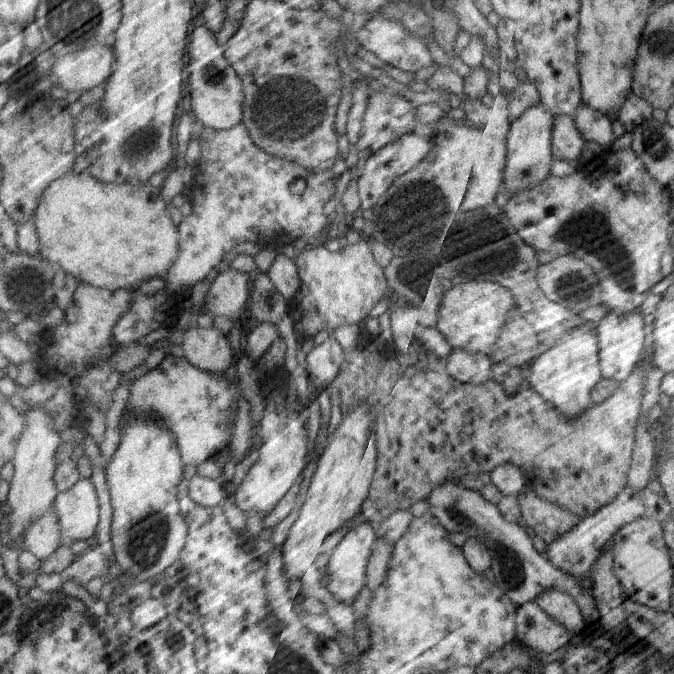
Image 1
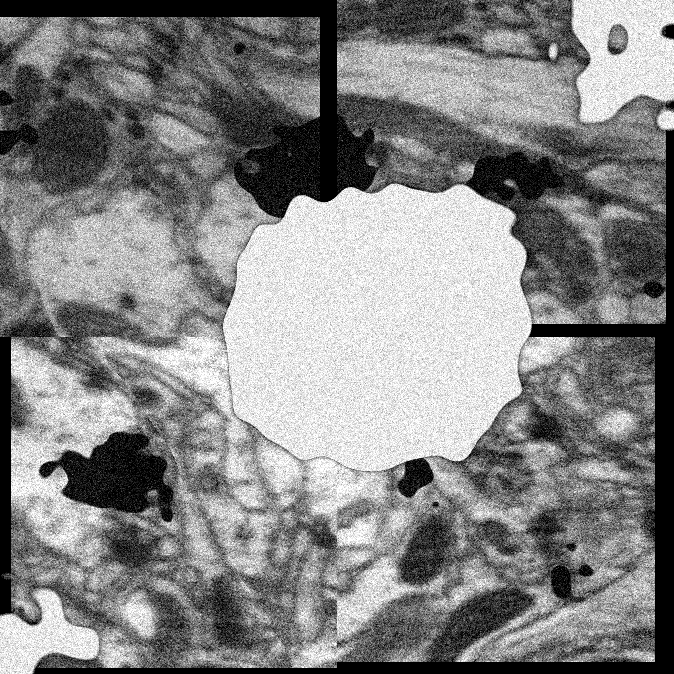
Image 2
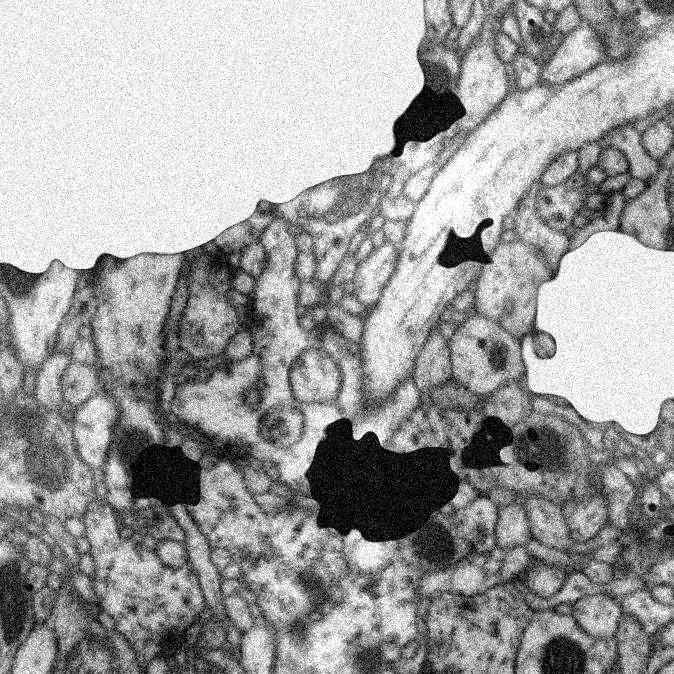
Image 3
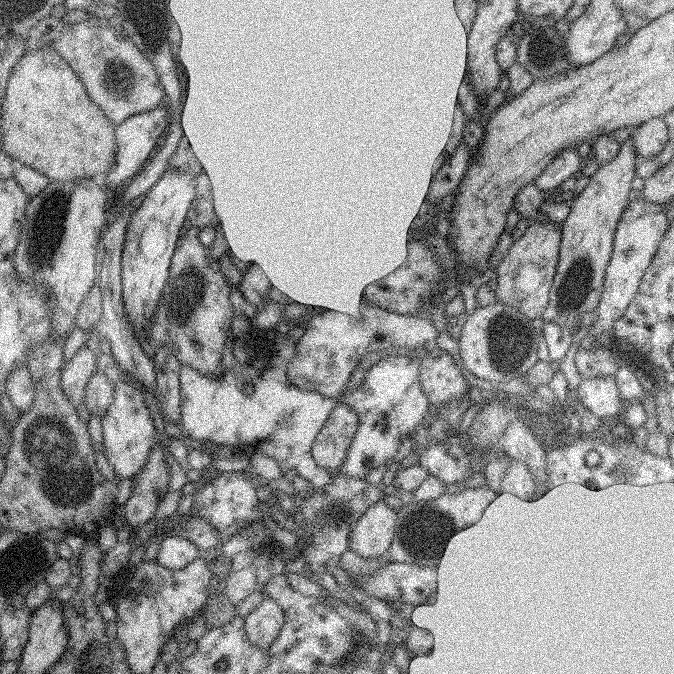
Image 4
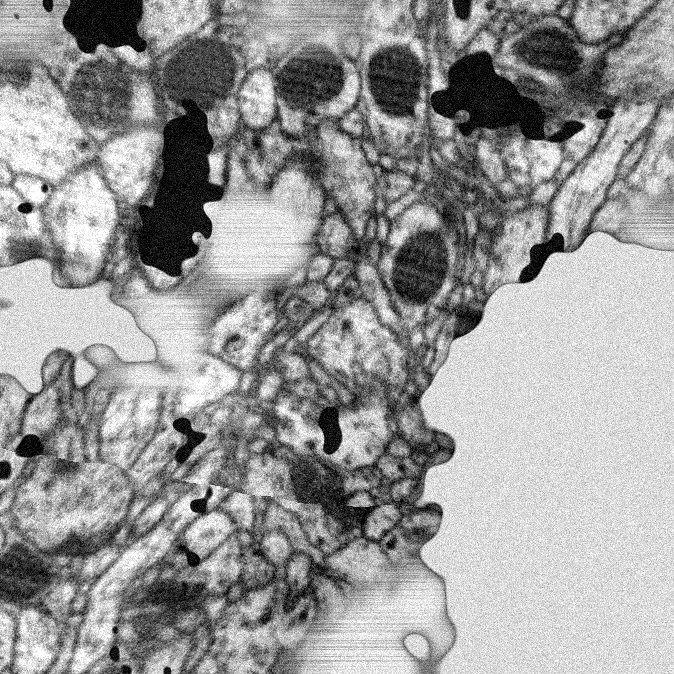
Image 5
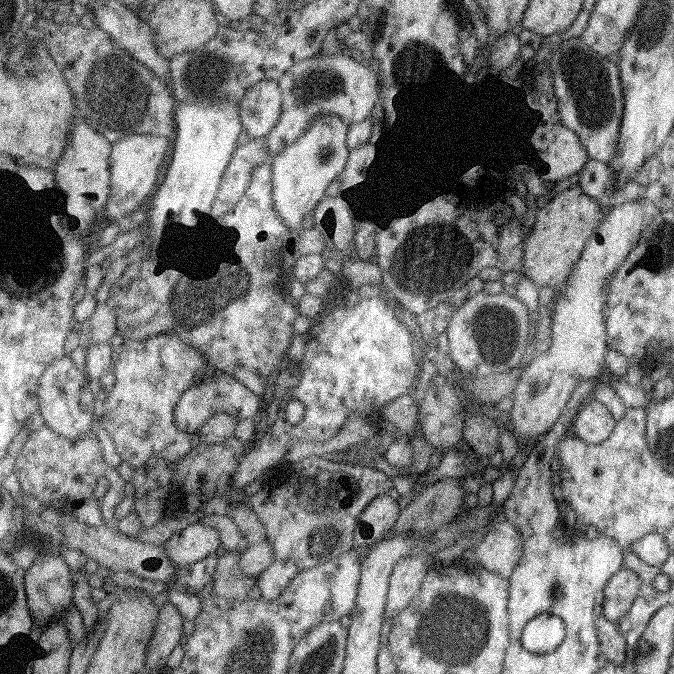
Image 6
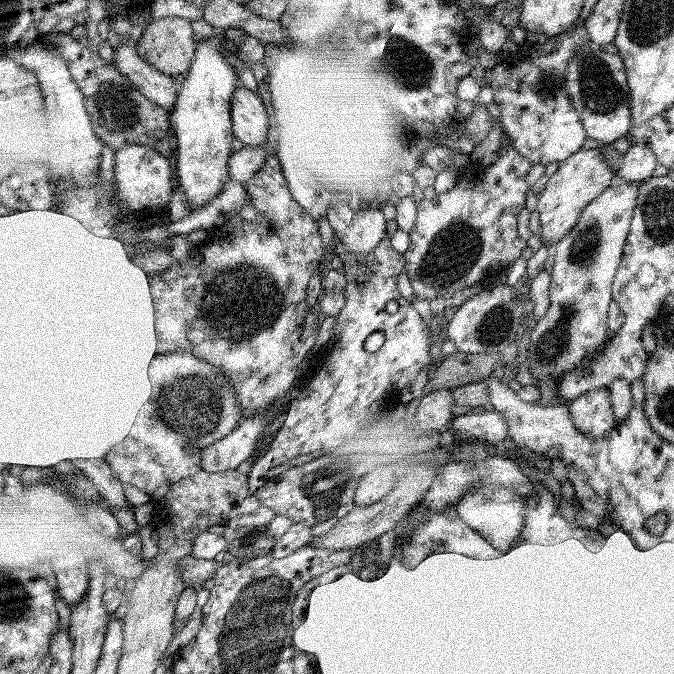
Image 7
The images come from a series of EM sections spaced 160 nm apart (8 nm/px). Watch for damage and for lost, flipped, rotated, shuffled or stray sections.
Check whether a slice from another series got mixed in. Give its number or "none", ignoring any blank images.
2

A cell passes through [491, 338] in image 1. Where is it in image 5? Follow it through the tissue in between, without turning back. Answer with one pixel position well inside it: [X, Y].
[517, 250]

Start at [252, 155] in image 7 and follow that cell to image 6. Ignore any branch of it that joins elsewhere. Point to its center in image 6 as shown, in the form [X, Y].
[337, 85]

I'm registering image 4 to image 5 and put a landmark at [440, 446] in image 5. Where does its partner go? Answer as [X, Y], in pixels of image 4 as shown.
[473, 418]

